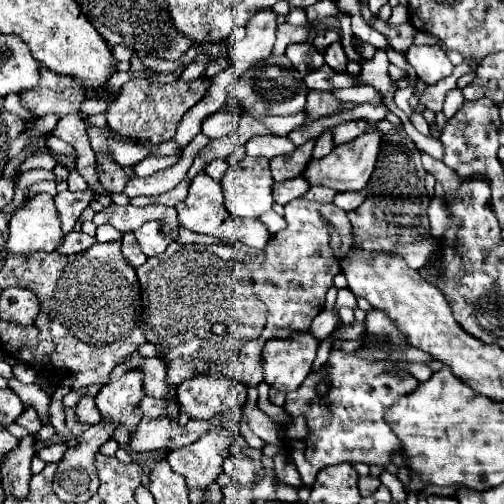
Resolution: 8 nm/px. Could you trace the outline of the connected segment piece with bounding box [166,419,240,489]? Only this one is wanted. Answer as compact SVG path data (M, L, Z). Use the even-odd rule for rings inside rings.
M226 419L226 421L220 423L220 429L212 429L208 433L204 433L192 445L186 445L186 447L180 447L176 451L170 451L166 459L168 459L168 463L170 463L170 467L172 467L174 473L180 473L180 475L186 477L188 489L194 489L194 487L204 489L212 481L216 481L216 477L222 473L222 463L230 455L230 445L236 439L236 435L240 435L238 425L234 421Z

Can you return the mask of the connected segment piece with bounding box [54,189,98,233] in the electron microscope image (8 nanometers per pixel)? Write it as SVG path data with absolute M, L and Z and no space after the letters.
M88 189L86 193L72 193L72 191L64 191L64 193L58 193L54 197L54 203L56 203L56 213L58 213L58 219L60 219L60 227L64 233L70 233L76 225L76 219L80 217L80 213L88 207L88 203L92 199L96 199L98 195L92 193L92 189Z

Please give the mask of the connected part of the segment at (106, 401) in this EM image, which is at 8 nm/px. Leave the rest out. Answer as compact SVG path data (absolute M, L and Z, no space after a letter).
M128 369L122 377L112 379L96 395L96 405L102 417L116 417L118 425L126 425L130 433L134 431L140 413L140 401L146 397L142 387L144 373L140 369Z

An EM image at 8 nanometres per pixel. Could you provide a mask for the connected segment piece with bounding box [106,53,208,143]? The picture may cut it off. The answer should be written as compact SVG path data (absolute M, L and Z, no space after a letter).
M132 53L130 59L130 71L136 73L136 79L130 79L126 85L122 85L120 95L112 101L112 105L108 107L108 125L124 135L124 137L132 137L132 139L146 139L150 143L164 143L168 139L174 137L178 123L182 119L182 115L194 107L206 93L208 89L208 79L206 77L198 77L194 81L184 81L182 77L176 77L176 81L172 83L158 83L158 81L150 81L148 75L156 75L156 71L148 69L138 53Z

